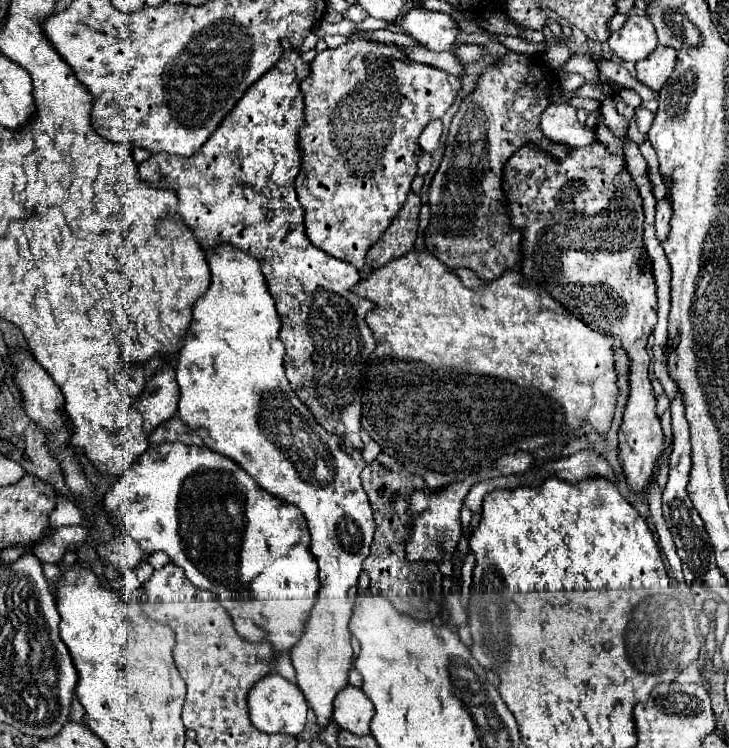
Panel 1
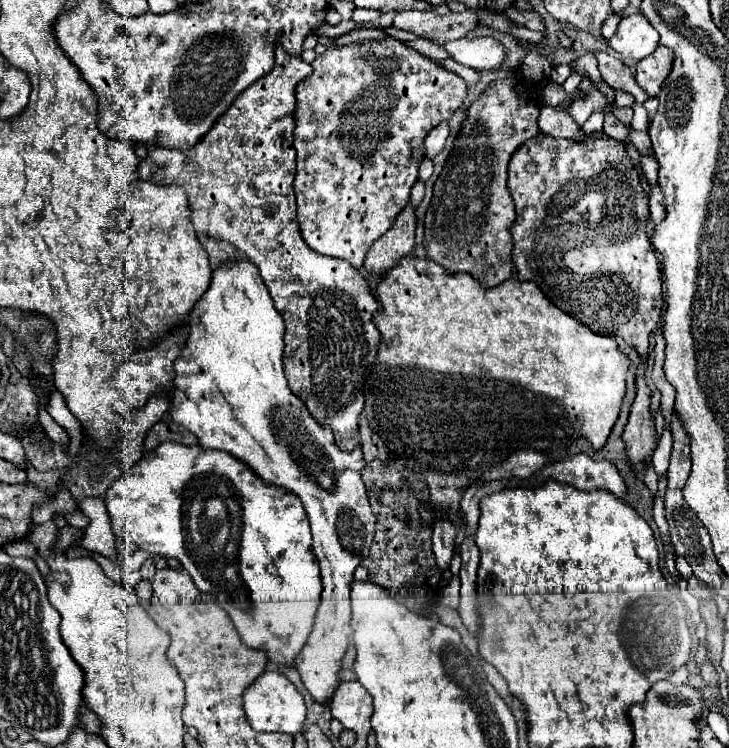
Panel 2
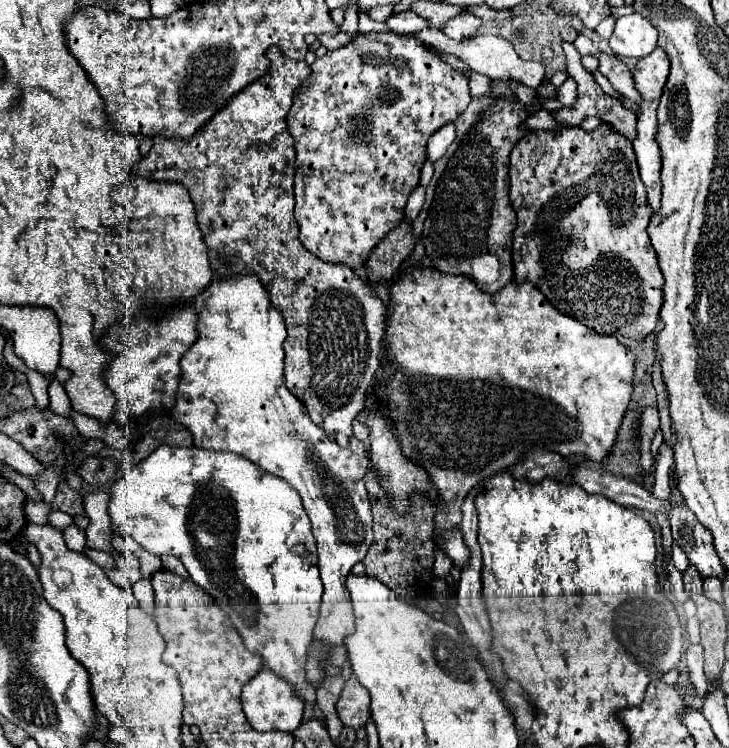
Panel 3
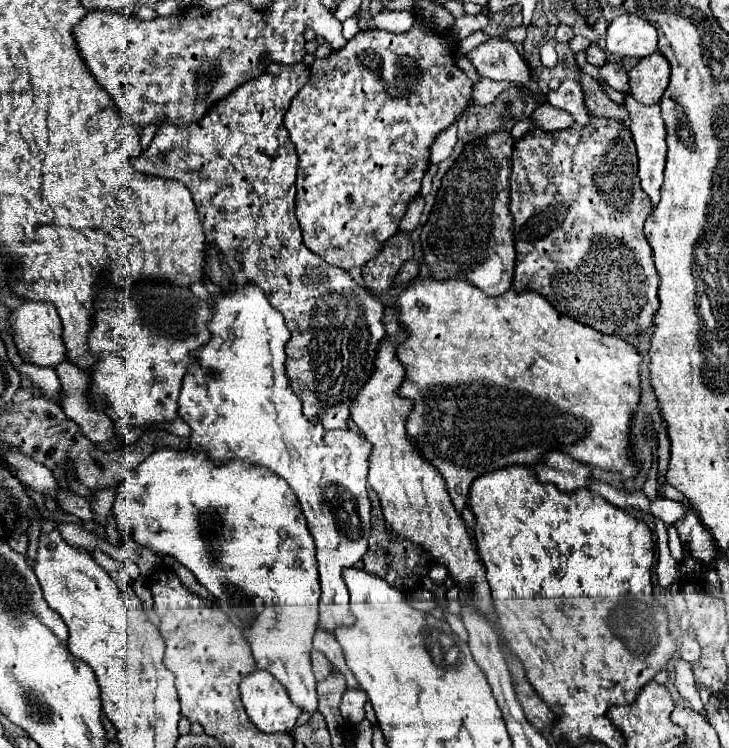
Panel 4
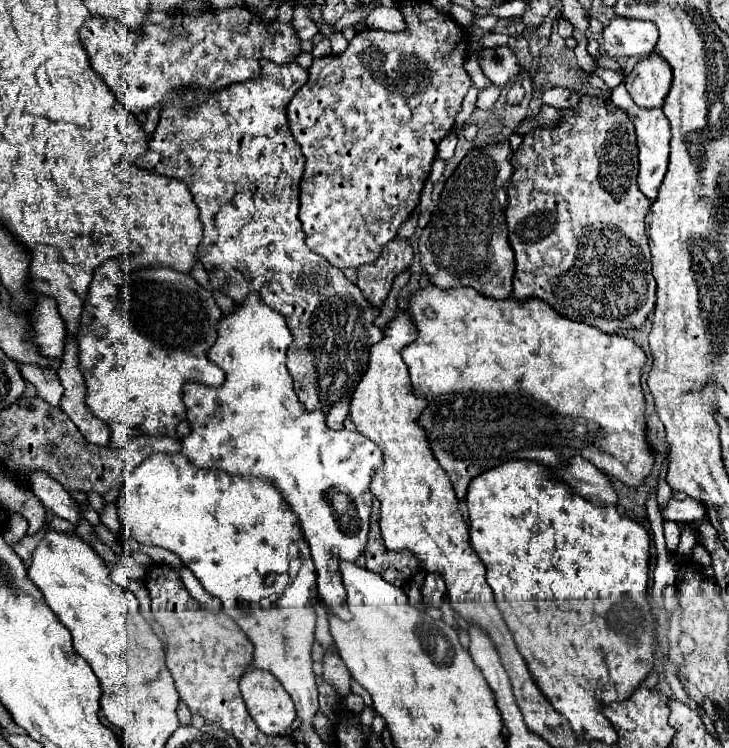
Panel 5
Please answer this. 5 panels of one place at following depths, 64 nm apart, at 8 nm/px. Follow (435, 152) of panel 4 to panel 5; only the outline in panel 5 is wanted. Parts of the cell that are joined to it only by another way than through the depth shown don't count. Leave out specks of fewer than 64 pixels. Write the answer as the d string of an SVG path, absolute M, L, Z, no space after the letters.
M450 132L450 136L444 136L444 140L440 140L440 148L436 150L436 158L438 158L438 160L448 160L448 158L452 158L454 148L456 148L456 142L458 142L456 132Z

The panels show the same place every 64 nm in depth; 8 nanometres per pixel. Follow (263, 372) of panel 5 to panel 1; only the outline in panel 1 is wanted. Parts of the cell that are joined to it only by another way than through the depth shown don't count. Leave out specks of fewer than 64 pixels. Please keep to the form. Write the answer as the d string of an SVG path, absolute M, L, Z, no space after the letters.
M226 242L206 250L206 260L212 282L208 292L192 306L192 324L184 338L184 346L176 356L176 380L180 384L178 416L206 442L210 450L232 458L266 492L298 506L306 518L312 538L310 550L320 570L320 590L308 616L308 624L304 624L304 636L296 642L296 648L292 648L290 658L296 670L296 684L316 714L318 730L324 730L332 718L332 702L336 694L348 686L348 672L354 668L348 622L358 596L356 586L362 572L362 562L370 554L370 544L376 530L368 496L360 484L360 472L366 464L358 450L344 452L338 446L338 438L328 434L316 422L310 410L290 388L282 366L284 344L278 338L280 320L274 308L274 298L266 288L260 262L248 252Z

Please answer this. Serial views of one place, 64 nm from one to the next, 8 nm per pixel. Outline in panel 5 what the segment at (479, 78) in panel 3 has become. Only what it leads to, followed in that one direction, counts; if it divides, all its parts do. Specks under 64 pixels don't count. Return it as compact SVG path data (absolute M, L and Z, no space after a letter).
M488 84L486 88L482 88L482 90L478 92L478 102L476 102L476 106L478 106L478 108L490 108L490 106L498 100L500 92L502 92L502 88L498 88L498 86L494 86L494 84Z

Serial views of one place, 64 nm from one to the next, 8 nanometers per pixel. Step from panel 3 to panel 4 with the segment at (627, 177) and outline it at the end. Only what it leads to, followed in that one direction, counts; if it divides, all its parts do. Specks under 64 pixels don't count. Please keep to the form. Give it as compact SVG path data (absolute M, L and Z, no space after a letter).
M590 118L590 126L570 126L556 132L546 132L542 128L534 128L526 132L516 144L510 158L512 174L510 174L510 212L514 214L514 236L516 236L516 272L514 272L514 288L520 290L536 290L542 294L560 314L574 318L602 334L642 334L654 324L654 314L660 304L658 286L660 276L656 266L652 264L652 248L644 236L644 222L652 214L652 204L648 194L640 188L638 178L638 156L632 142L632 134L616 120L608 118Z

